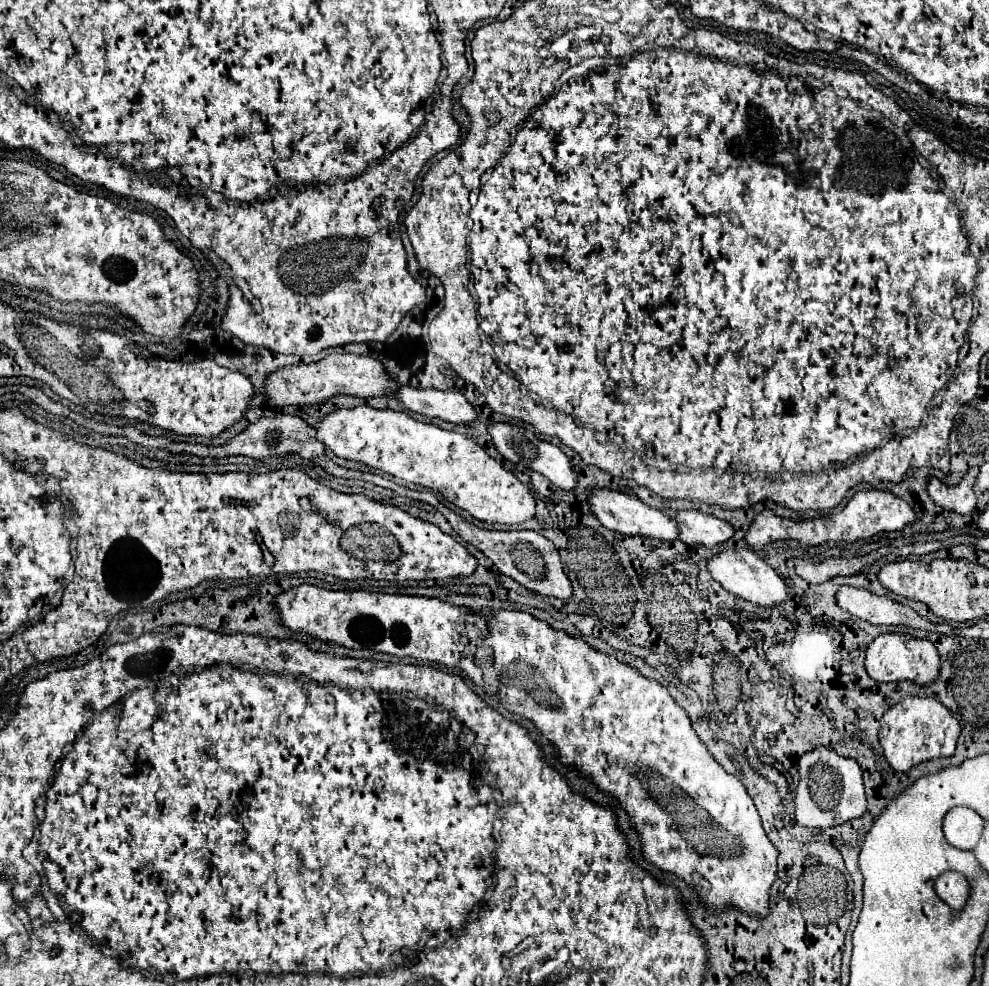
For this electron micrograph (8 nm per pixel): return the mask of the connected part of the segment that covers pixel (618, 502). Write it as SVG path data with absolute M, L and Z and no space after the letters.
M592 490L590 492L590 508L596 514L596 518L614 532L620 532L624 536L642 536L642 538L658 538L658 540L676 540L678 538L678 526L674 520L664 516L660 510L650 508L644 504L638 496L612 492L612 490Z

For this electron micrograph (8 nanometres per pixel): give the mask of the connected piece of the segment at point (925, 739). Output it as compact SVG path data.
M908 696L898 704L894 704L882 716L878 732L884 756L896 772L908 772L912 766L932 758L952 756L958 736L960 736L960 724L952 716L952 712L948 712L948 708L944 708L938 700L920 696Z

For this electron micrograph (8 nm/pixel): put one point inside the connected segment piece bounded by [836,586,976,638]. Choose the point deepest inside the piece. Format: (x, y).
(878, 610)

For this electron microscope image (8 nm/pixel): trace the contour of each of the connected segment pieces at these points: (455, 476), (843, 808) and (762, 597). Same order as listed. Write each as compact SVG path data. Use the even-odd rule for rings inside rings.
M370 406L336 408L322 418L316 428L316 438L340 458L362 462L404 482L440 492L448 502L480 522L514 526L536 514L536 498L532 492L472 438L428 422L418 422L404 412L376 410Z
M816 748L798 760L798 786L796 786L796 822L808 828L832 828L848 820L860 818L866 812L866 794L862 770L856 760L838 756L830 748Z
M722 548L716 558L708 560L708 570L714 576L714 580L718 580L728 592L732 592L734 596L738 596L738 598L742 598L746 602L752 602L756 606L772 608L772 606L782 604L790 596L784 580L754 550Z

